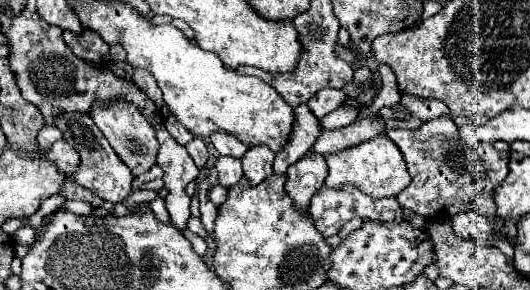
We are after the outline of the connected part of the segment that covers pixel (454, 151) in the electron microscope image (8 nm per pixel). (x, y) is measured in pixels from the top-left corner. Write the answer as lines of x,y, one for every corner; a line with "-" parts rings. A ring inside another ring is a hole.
434,118
426,122
418,130
388,130
386,136
400,148
404,154
408,172
412,176
410,186
406,186
398,196
398,204
408,208
420,216
428,216
434,220
448,220
458,212
476,210
488,220
496,218
496,206
492,200
492,190
506,178
508,174
508,152
500,154
498,170
488,170
478,162
476,150
464,150
456,144
458,128
452,118

